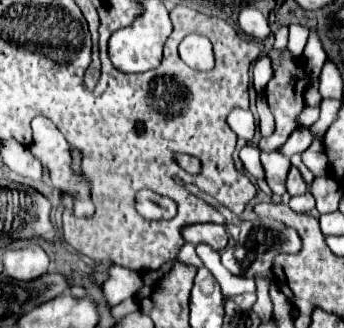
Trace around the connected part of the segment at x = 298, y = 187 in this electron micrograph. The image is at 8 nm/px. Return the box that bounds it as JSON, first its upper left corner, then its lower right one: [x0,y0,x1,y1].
[287,167,307,195]

